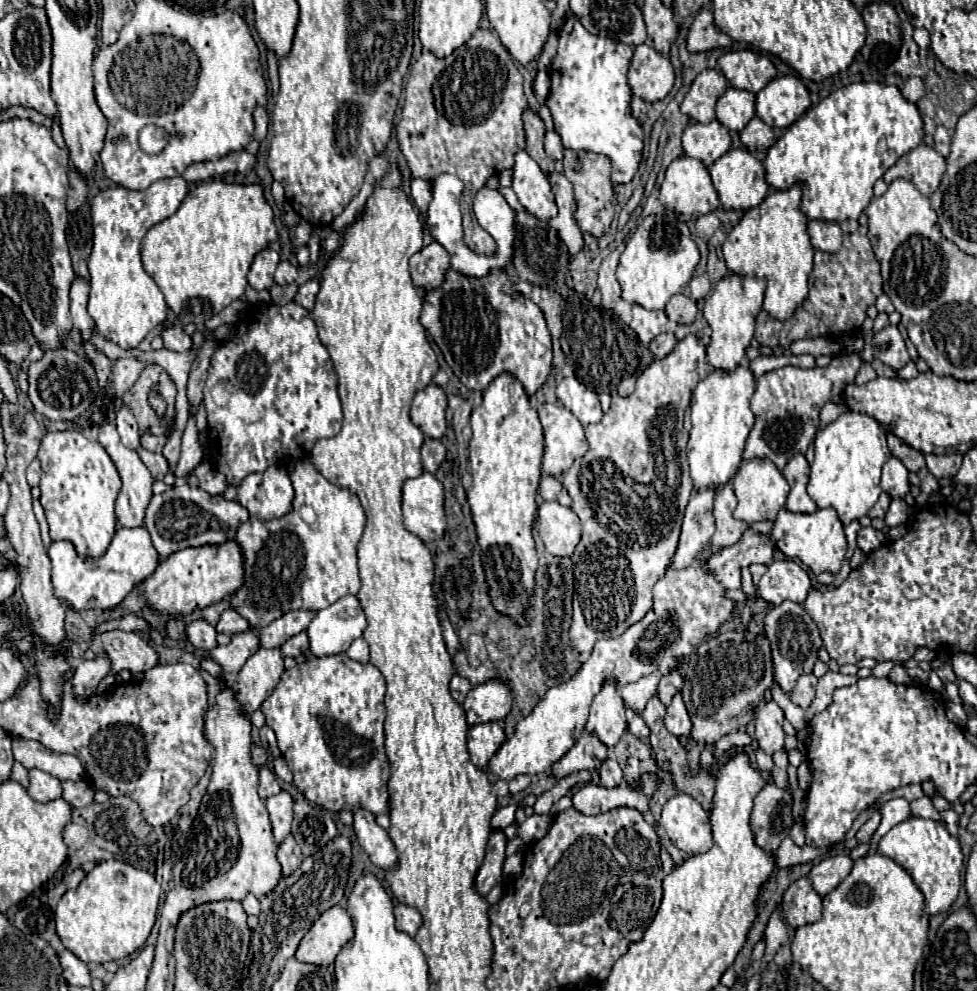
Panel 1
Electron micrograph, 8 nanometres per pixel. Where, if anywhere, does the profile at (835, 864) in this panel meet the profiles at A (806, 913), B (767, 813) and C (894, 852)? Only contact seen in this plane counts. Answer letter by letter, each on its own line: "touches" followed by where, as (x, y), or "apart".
A: touches (813, 887)
B: apart
C: apart

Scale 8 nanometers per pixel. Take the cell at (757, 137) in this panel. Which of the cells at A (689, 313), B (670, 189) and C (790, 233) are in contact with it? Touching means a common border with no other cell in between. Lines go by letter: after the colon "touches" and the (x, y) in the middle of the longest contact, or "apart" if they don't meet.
A: apart
B: apart
C: apart

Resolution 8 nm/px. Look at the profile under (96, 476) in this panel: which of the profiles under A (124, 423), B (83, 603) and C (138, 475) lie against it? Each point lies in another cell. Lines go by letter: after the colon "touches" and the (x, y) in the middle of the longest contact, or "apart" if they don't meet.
A: apart
B: touches (87, 557)
C: touches (118, 474)

